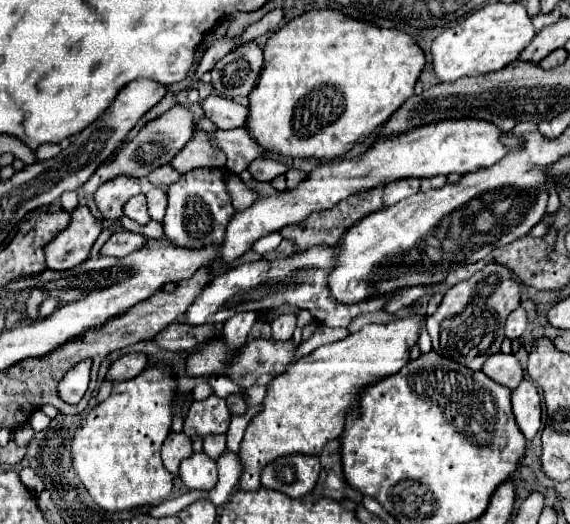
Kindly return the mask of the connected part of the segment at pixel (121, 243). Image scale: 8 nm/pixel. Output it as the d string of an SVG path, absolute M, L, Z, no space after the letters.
M116 231L112 237L104 243L100 249L100 255L108 257L126 257L132 251L140 249L144 245L144 237L140 233L130 233L130 231Z

